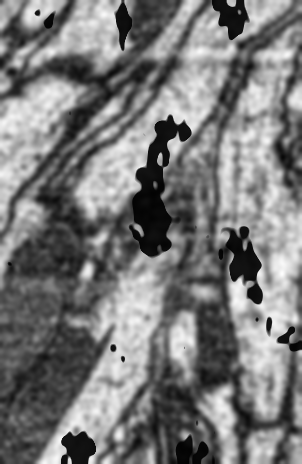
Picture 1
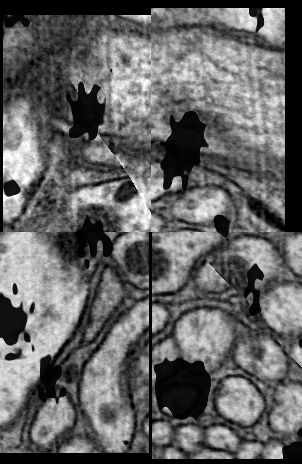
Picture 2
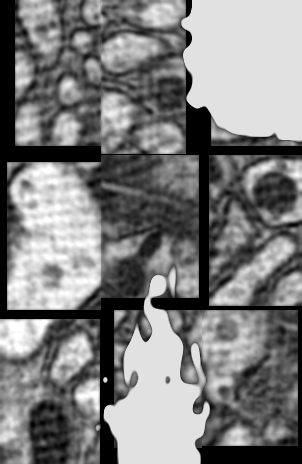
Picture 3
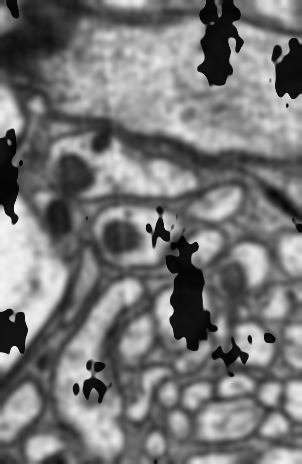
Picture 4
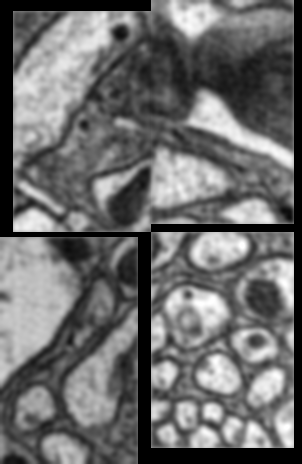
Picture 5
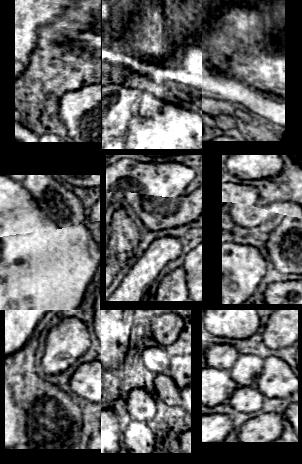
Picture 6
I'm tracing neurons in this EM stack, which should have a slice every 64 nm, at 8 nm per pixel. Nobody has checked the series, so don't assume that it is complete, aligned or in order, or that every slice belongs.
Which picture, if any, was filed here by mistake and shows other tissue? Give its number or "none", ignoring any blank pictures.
1

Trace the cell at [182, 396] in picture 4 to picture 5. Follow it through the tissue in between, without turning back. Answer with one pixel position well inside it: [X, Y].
[189, 415]

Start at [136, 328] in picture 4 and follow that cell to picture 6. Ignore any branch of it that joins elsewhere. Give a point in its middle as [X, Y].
[172, 292]

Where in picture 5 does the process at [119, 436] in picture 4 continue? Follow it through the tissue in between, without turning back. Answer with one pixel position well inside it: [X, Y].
[65, 451]

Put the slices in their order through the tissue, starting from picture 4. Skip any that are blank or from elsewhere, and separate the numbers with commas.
4, 2, 3, 6, 5

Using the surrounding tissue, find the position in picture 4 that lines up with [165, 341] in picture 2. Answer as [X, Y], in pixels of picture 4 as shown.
[143, 315]

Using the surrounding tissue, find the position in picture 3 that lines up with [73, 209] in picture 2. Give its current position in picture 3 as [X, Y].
[287, 399]

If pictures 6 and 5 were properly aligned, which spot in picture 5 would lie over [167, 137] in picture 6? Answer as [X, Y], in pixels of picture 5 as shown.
[178, 187]

